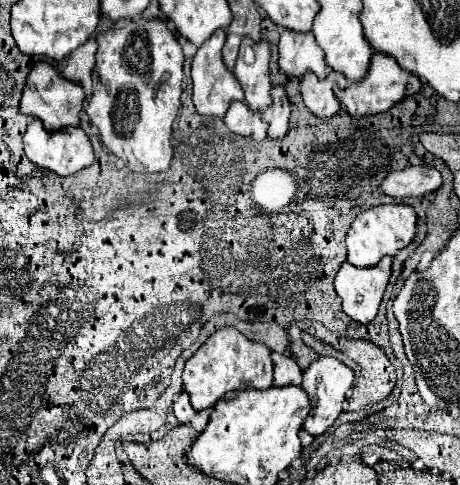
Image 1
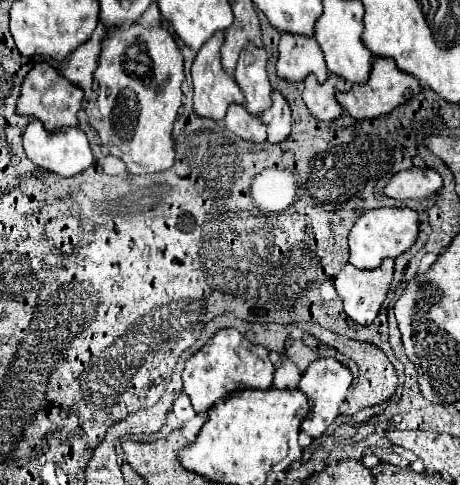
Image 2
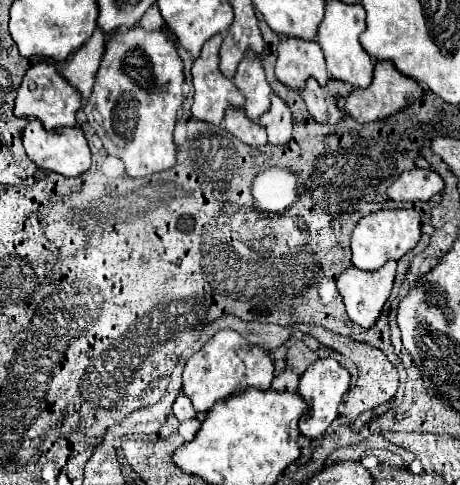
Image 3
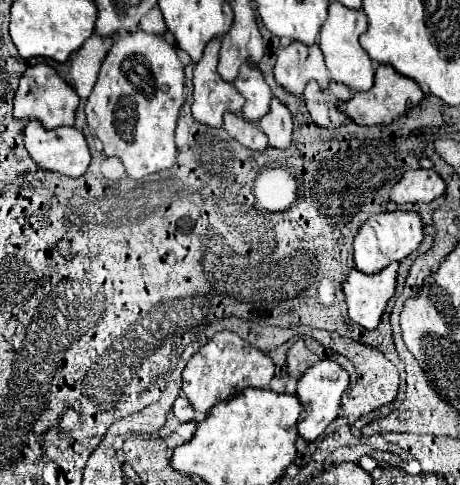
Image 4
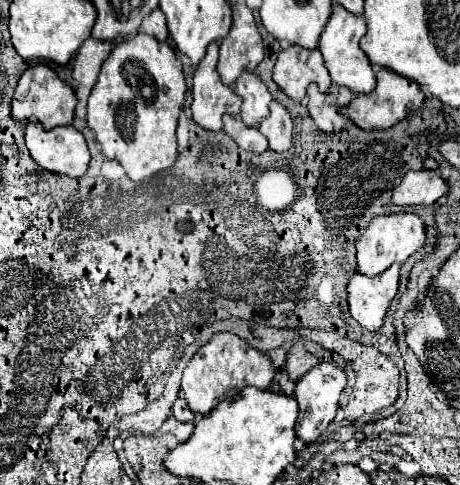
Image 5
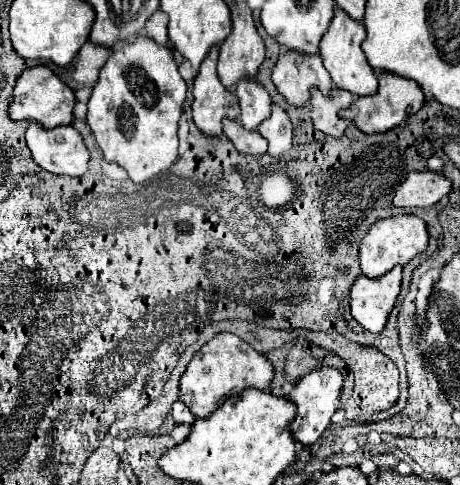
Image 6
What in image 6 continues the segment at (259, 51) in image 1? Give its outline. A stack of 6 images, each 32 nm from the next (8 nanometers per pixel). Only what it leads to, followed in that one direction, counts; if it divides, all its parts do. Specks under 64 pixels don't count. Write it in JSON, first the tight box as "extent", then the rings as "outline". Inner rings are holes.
{"extent":[234,80,270,130],"outline":[[[242,80],[234,94],[240,100],[240,124],[246,130],[258,130],[260,122],[270,116],[270,96],[256,80]]]}

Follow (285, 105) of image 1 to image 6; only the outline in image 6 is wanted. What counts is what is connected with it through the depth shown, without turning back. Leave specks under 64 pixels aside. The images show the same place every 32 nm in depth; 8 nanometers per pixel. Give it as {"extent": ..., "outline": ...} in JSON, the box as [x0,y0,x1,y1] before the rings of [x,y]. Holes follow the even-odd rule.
{"extent":[258,106,292,158],"outline":[[[272,106],[270,118],[260,124],[258,132],[268,140],[268,154],[272,158],[278,158],[292,148],[292,122],[280,106]]]}

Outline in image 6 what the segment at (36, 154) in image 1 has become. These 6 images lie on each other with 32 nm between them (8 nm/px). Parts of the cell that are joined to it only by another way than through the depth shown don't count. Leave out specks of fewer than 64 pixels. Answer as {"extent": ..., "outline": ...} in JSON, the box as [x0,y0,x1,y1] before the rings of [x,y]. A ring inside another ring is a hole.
{"extent":[26,122,90,176],"outline":[[[30,122],[26,142],[34,162],[52,174],[82,176],[88,168],[90,154],[82,136],[72,126],[46,130],[42,124]]]}

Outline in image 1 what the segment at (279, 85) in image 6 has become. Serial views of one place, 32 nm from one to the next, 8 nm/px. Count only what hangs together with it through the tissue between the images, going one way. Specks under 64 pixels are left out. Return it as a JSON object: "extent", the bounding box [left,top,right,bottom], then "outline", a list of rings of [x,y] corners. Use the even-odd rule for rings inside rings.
{"extent":[278,30,326,80],"outline":[[[282,30],[278,52],[280,52],[278,70],[288,78],[302,78],[306,72],[314,72],[320,80],[326,78],[324,52],[320,52],[312,32],[300,34]]]}

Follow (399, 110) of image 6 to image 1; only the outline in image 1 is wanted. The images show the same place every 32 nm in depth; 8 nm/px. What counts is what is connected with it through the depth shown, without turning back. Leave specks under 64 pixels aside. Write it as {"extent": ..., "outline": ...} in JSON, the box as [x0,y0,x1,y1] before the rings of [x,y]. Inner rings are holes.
{"extent":[336,54,420,118],"outline":[[[374,54],[370,70],[366,74],[366,78],[362,82],[354,82],[350,88],[340,90],[336,88],[336,98],[340,100],[340,104],[344,106],[344,110],[350,116],[362,118],[362,116],[372,116],[372,114],[382,114],[388,112],[392,106],[396,106],[400,100],[416,94],[420,90],[420,80],[416,76],[412,76],[410,72],[404,72],[404,68],[398,68],[396,60],[392,60],[392,56],[380,56]]]}

